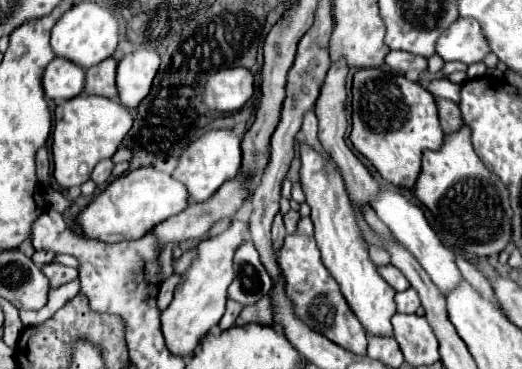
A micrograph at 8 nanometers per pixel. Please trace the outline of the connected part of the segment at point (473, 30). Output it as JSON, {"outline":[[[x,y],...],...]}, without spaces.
{"outline":[[[458,18],[438,40],[436,54],[442,60],[460,60],[464,64],[480,62],[490,52],[480,24],[472,18]]]}

